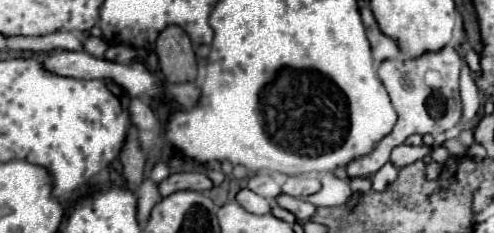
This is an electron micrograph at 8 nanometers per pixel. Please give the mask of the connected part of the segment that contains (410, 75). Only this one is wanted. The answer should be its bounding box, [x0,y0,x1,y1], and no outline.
[347,47,461,181]

